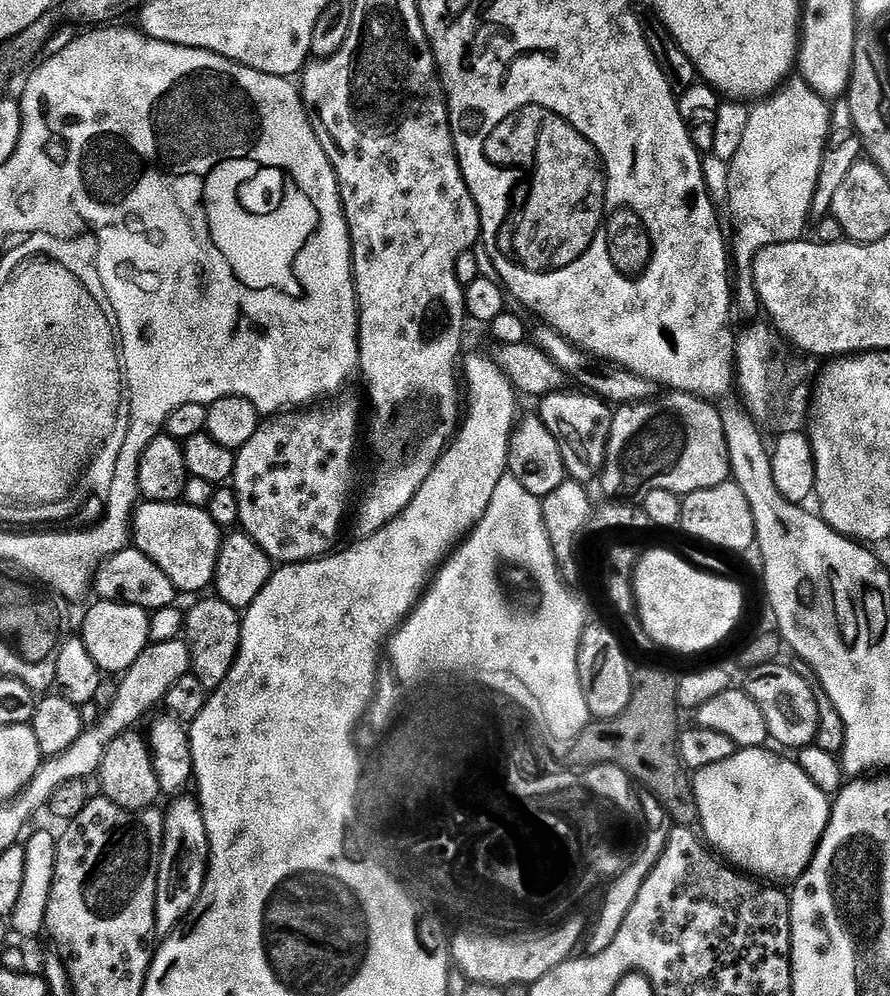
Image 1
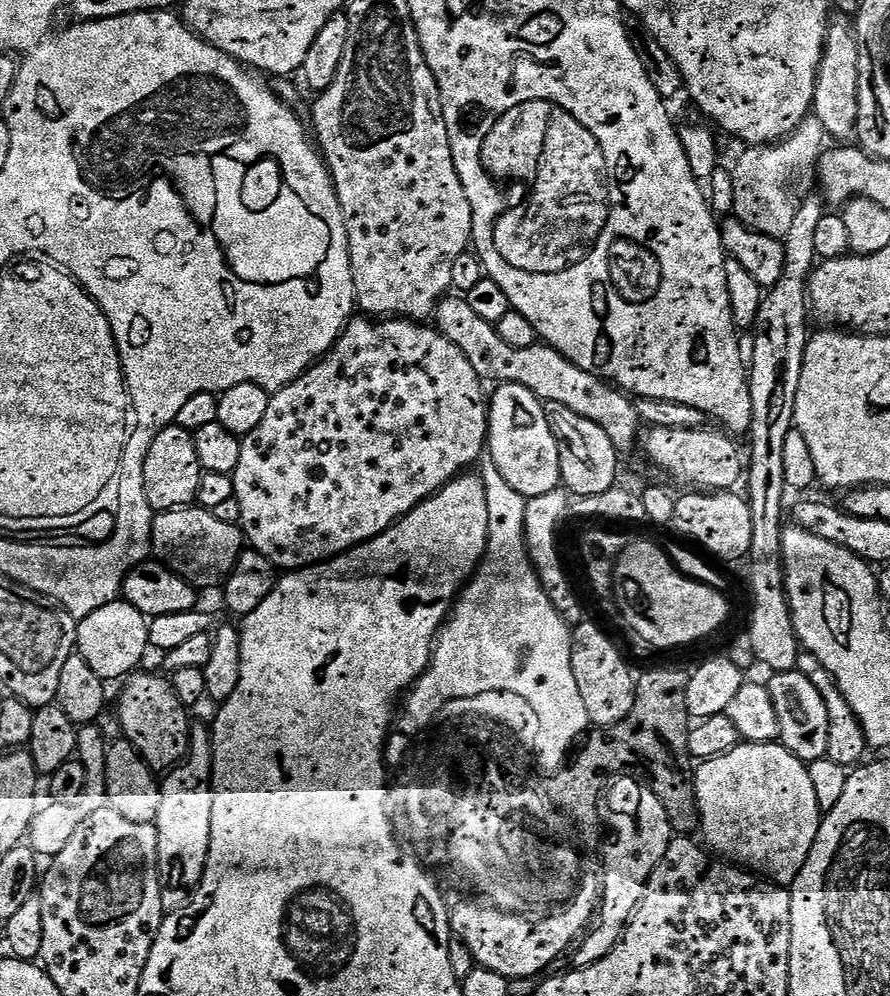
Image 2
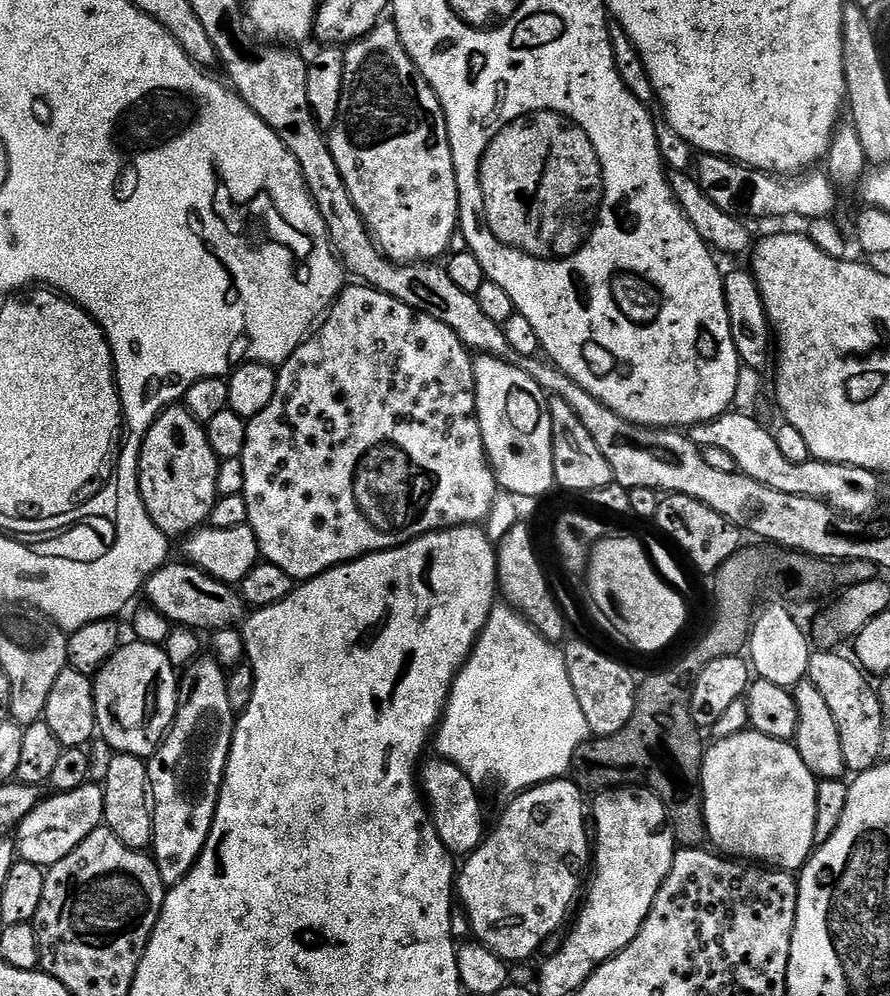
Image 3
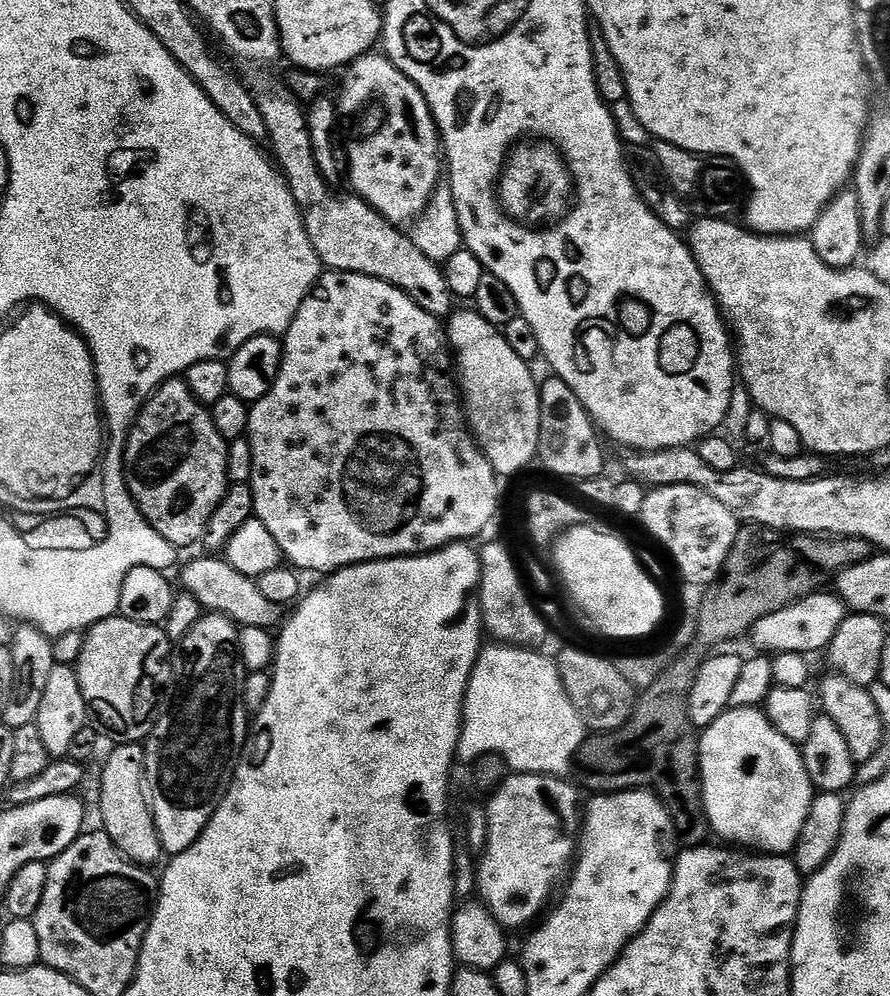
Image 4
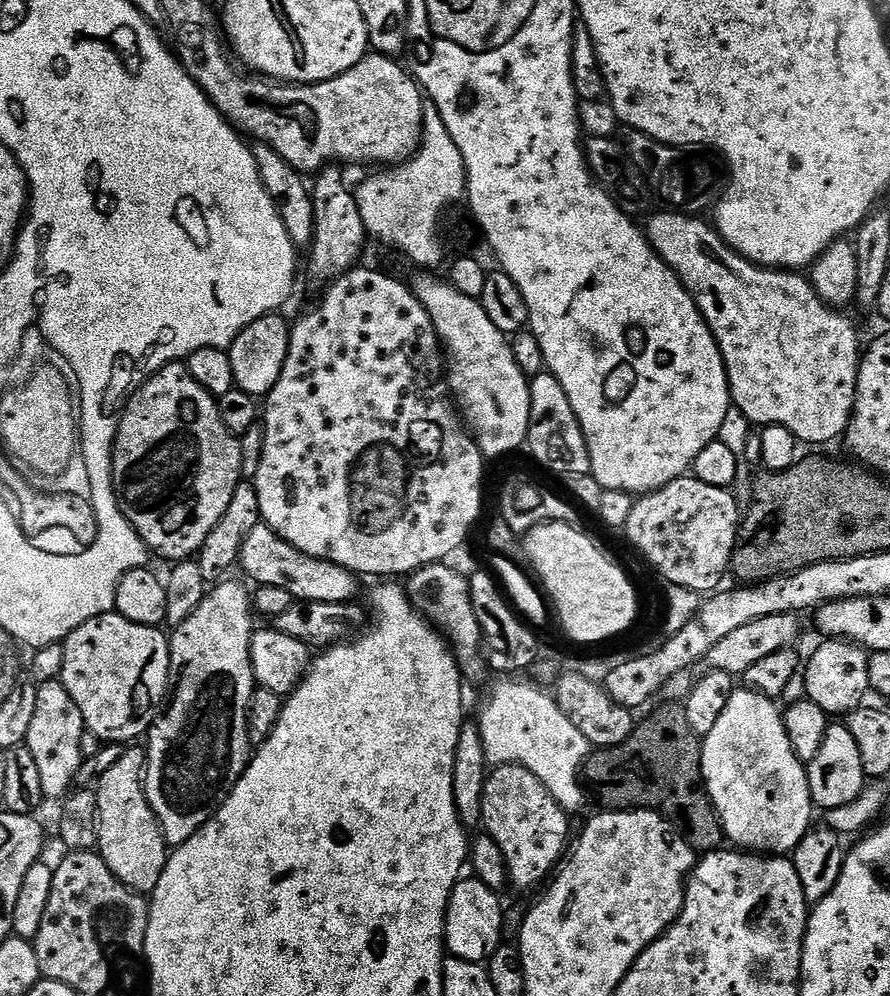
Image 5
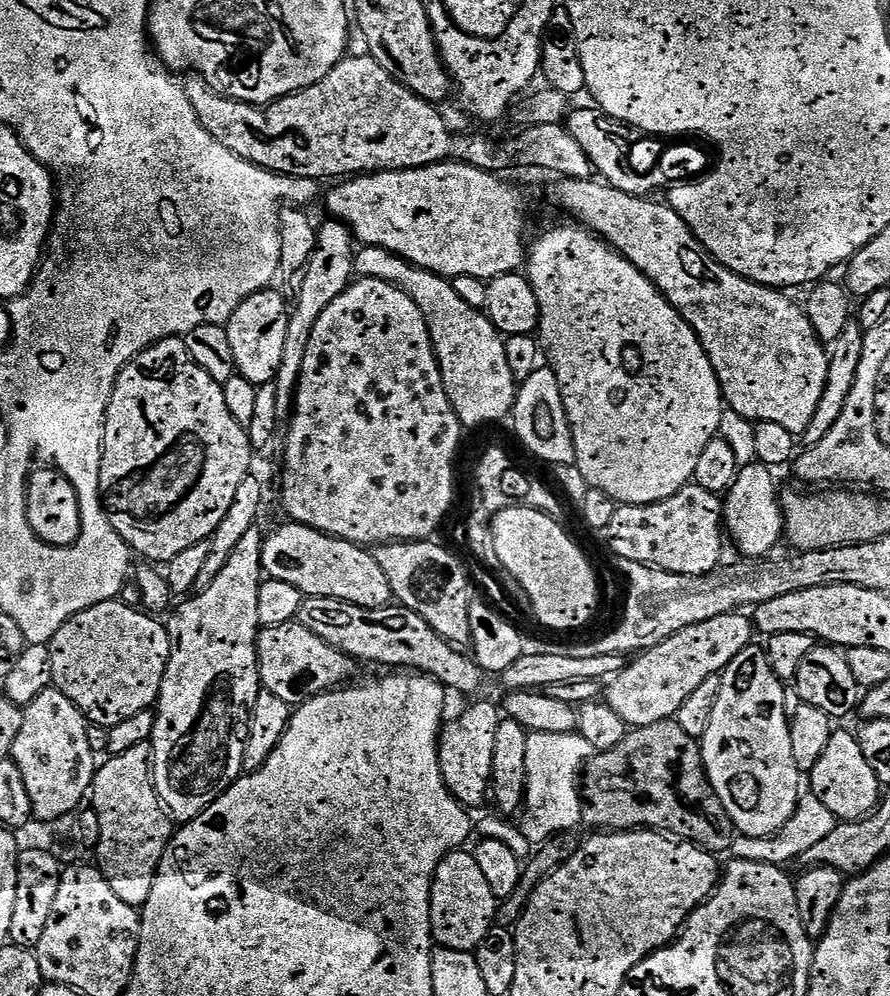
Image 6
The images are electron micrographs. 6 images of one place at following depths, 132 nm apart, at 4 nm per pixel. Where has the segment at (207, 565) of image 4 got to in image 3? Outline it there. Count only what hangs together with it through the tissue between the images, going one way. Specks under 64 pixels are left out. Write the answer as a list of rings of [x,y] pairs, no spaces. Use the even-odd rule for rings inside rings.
[[[169,562],[148,578],[142,589],[148,595],[147,603],[161,613],[173,625],[181,629],[215,630],[239,625],[246,616],[246,605],[233,585],[224,584],[206,574],[195,564]]]

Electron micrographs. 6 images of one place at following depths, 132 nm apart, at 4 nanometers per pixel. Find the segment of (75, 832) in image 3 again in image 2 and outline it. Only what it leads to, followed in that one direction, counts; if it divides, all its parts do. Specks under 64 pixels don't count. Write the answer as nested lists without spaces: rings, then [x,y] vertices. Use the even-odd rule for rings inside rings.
[[[86,724],[76,734],[78,759],[81,760],[84,769],[88,772],[86,790],[82,790],[82,794],[71,800],[69,804],[49,803],[49,808],[41,807],[32,817],[32,826],[28,829],[27,839],[37,857],[51,858],[57,856],[62,850],[62,846],[66,846],[66,842],[70,842],[70,838],[74,838],[74,830],[78,830],[78,826],[82,826],[82,822],[86,822],[86,818],[90,818],[90,814],[102,810],[108,803],[108,787],[104,777],[108,754],[106,743],[104,744],[104,736],[98,729],[99,727],[96,724]]]

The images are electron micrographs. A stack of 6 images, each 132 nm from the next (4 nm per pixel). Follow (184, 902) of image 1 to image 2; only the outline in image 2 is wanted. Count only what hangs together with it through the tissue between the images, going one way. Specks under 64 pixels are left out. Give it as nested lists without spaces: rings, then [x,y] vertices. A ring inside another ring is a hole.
[[[207,723],[191,725],[187,756],[165,776],[168,777],[160,784],[160,801],[155,823],[160,882],[169,893],[172,891],[188,894],[199,884],[206,870],[206,858],[210,850],[212,733]]]

